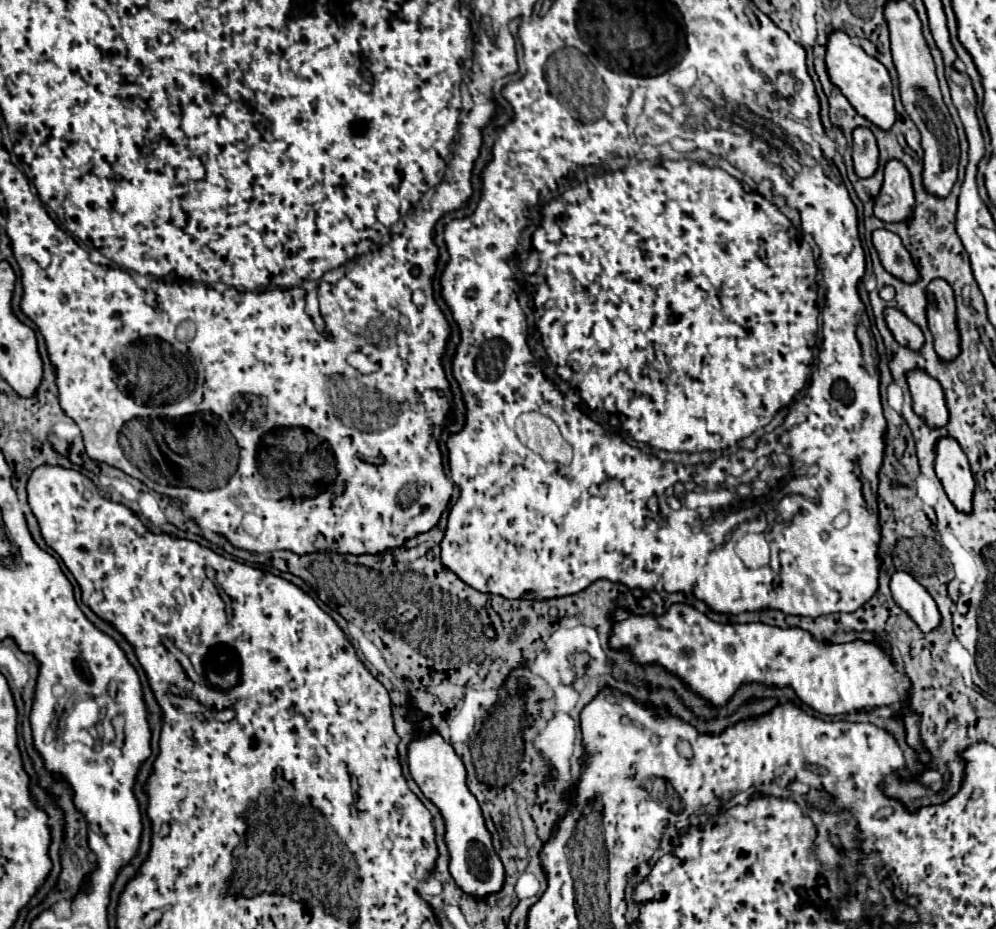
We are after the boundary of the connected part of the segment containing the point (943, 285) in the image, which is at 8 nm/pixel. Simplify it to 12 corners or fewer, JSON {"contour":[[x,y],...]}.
{"contour":[[936,278],[926,318],[942,360],[960,354],[954,292]]}

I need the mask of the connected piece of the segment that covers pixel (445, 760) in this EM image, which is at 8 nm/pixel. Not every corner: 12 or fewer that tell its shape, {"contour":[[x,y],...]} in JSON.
{"contour":[[436,730],[408,744],[408,768],[446,820],[450,874],[498,892],[492,848],[466,768]]}

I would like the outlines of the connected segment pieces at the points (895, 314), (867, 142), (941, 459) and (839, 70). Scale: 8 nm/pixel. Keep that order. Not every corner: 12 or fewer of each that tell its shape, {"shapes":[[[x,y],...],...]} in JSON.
{"shapes":[[[886,308],[884,318],[898,344],[922,348],[924,334],[896,308]],[[858,126],[852,132],[854,170],[868,178],[878,168],[874,134]],[[936,442],[936,476],[950,502],[970,512],[974,478],[960,444]],[[846,32],[826,44],[830,82],[882,130],[896,120],[890,74]]]}

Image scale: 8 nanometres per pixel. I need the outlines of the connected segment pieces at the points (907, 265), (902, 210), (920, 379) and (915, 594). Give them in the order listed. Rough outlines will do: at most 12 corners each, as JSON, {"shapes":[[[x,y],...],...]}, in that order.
{"shapes":[[[874,230],[872,242],[882,266],[904,282],[918,272],[900,238]],[[898,160],[884,166],[874,202],[882,222],[910,218],[914,192],[910,172]],[[928,372],[906,376],[914,412],[928,426],[944,426],[948,410]],[[894,572],[896,604],[922,632],[940,624],[936,602],[908,572]]]}

